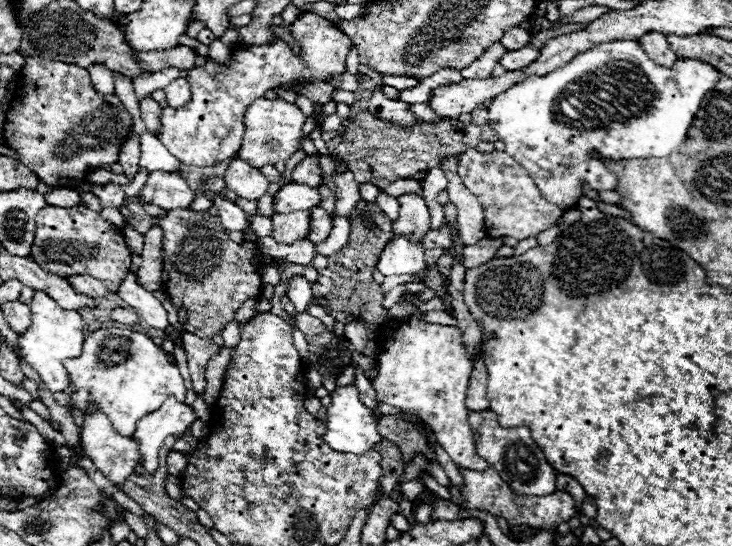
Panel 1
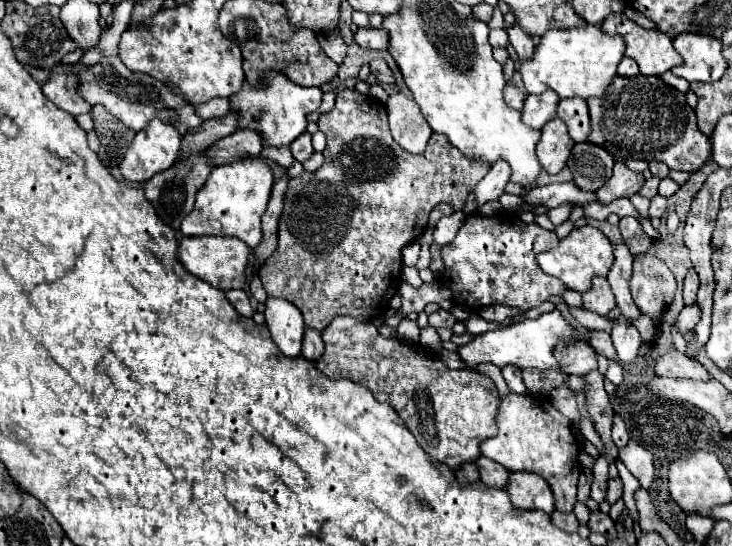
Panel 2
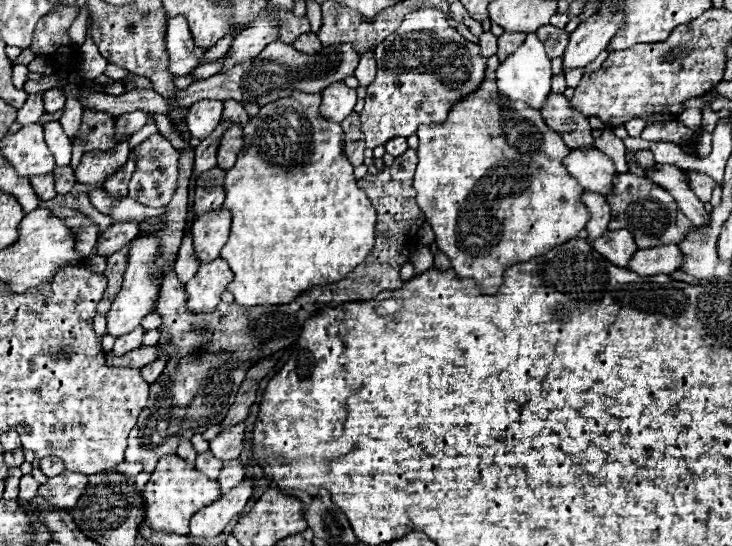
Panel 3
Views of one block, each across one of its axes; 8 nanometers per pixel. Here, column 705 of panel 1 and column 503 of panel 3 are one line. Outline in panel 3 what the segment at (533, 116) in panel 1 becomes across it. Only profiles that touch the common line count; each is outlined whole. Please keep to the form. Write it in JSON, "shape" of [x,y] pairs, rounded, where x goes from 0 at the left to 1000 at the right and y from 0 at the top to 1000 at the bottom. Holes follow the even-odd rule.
{"shape":[[[721,62],[716,81],[702,99],[697,99],[686,117],[680,117],[680,125],[675,128],[675,143],[678,143],[678,161],[683,176],[691,176],[697,183],[713,183],[730,201],[740,198],[740,190],[751,172],[754,117],[732,62]]]}

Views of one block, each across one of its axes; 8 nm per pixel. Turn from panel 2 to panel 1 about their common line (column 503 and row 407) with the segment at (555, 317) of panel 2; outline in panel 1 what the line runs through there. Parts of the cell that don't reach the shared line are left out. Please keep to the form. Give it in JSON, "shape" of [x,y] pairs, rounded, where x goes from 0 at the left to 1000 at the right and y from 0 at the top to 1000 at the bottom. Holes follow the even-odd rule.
{"shape":[[[467,707],[459,711],[451,722],[454,736],[448,744],[448,773],[445,773],[445,795],[443,806],[448,810],[448,817],[454,817],[459,828],[467,832],[497,832],[503,824],[508,824],[522,802],[516,793],[516,766],[489,733],[489,714],[486,707]]]}

